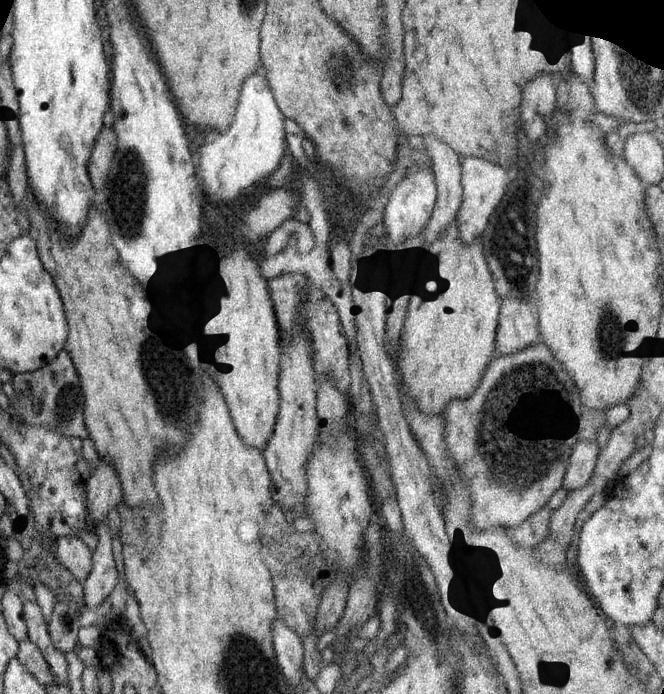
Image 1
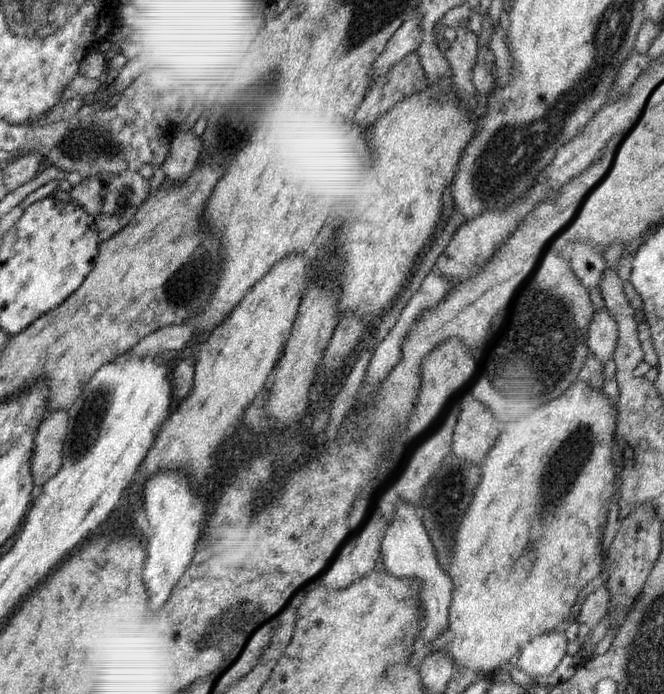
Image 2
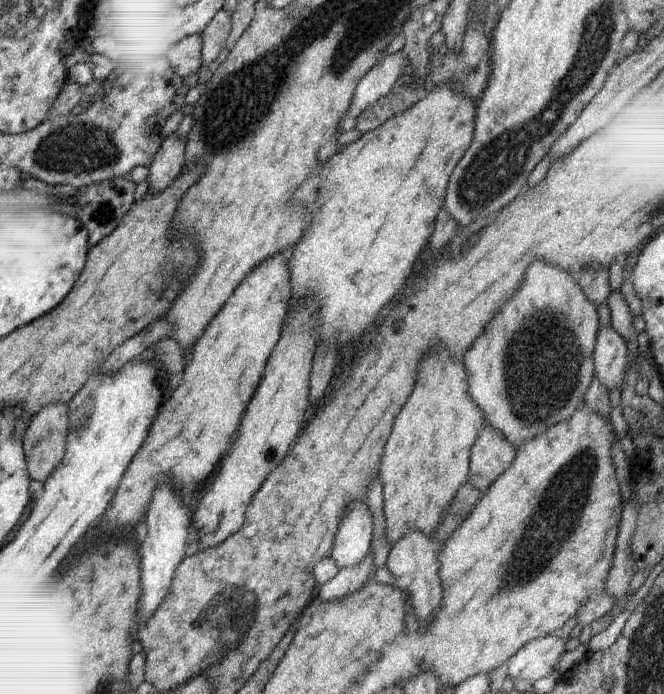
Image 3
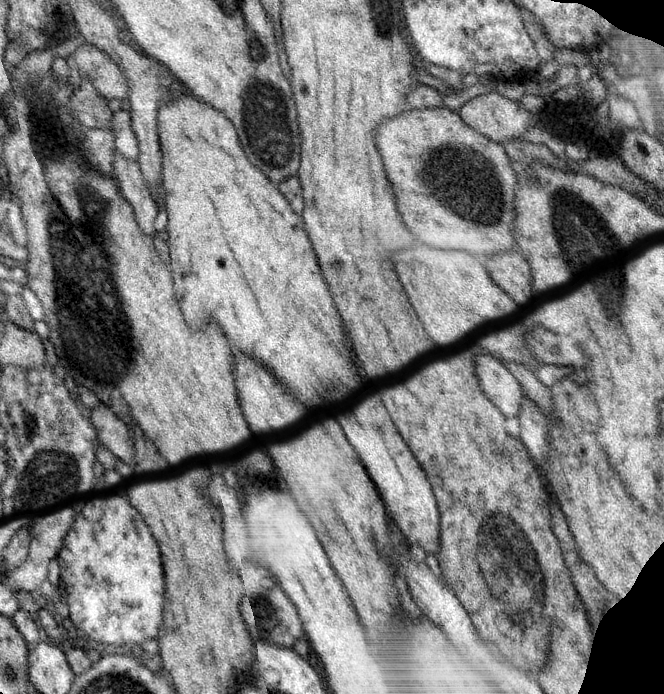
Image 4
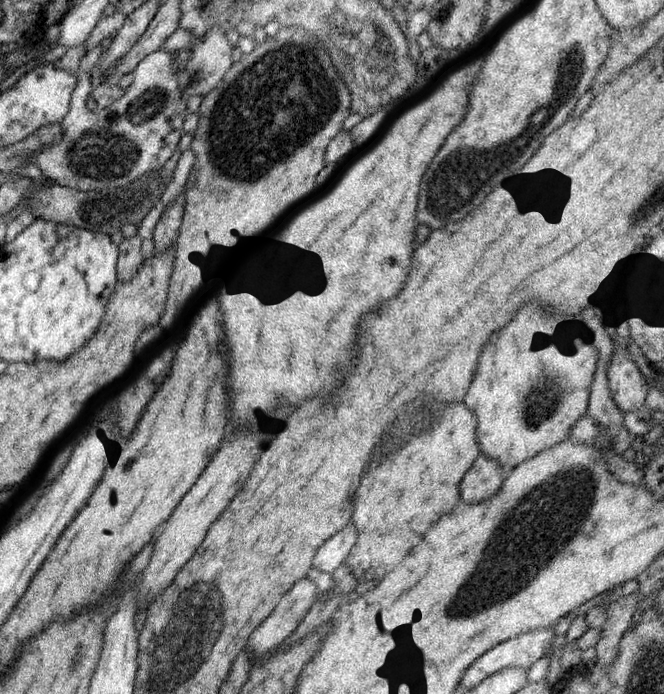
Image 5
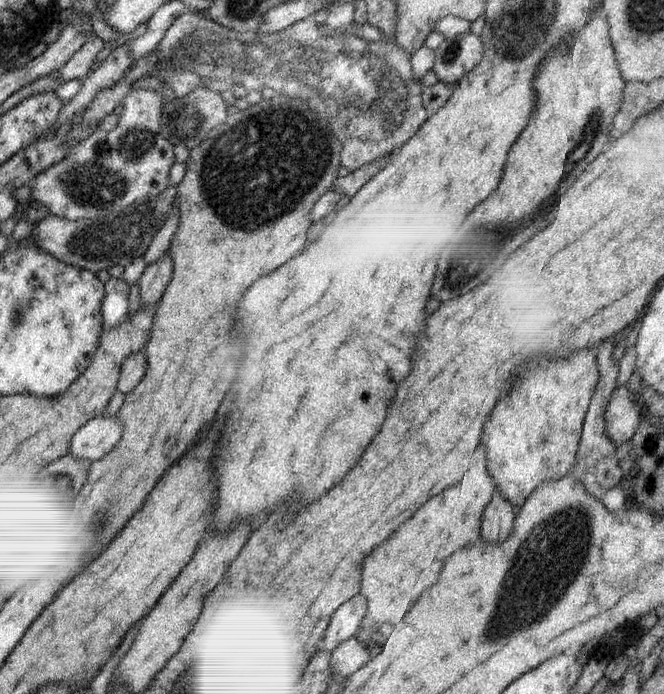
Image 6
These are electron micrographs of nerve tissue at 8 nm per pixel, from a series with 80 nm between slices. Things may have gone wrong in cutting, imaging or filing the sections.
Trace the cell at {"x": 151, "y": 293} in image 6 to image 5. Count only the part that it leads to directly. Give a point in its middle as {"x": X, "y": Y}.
{"x": 166, "y": 231}

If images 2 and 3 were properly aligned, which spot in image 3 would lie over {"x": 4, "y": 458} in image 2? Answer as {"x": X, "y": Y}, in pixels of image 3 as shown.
{"x": 3, "y": 449}

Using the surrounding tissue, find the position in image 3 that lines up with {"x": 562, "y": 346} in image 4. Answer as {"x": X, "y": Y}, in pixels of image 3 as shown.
{"x": 421, "y": 579}

